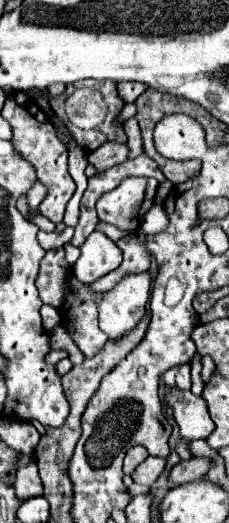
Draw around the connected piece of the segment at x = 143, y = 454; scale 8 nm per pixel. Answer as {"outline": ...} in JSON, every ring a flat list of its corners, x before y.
{"outline":[[140,446,130,448,130,452,128,452,126,458,124,458,124,474,132,474,134,468,136,468,140,462,144,462,146,458,148,458,148,452,146,452,144,448,140,448]]}

